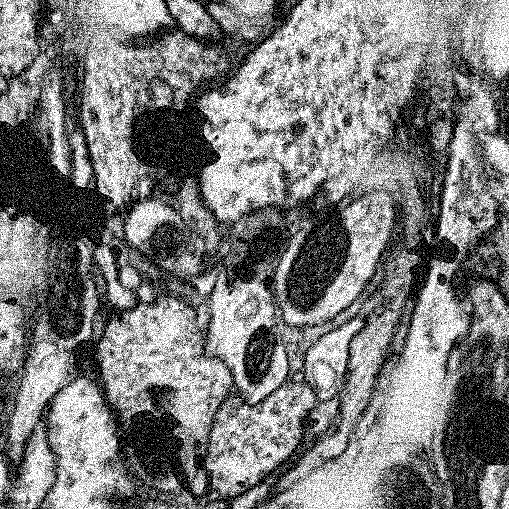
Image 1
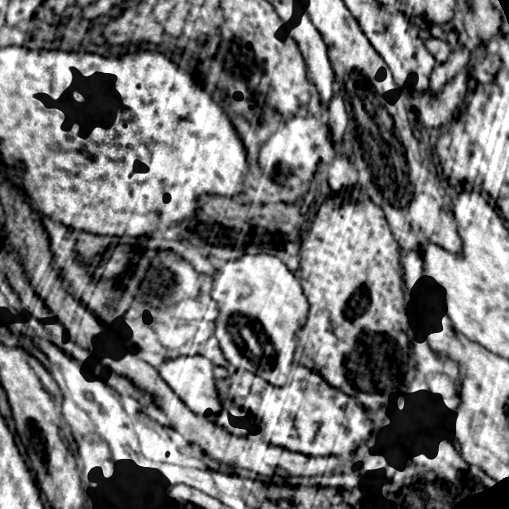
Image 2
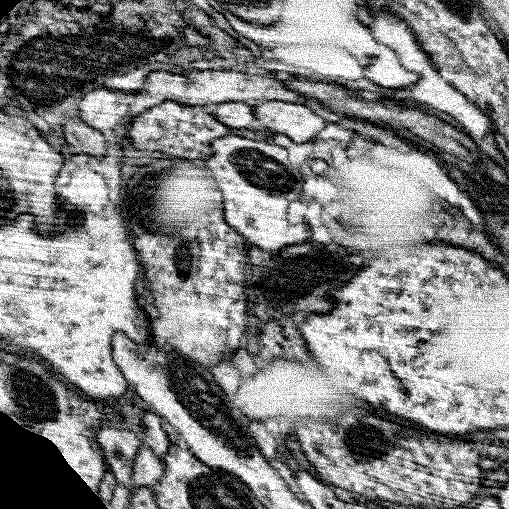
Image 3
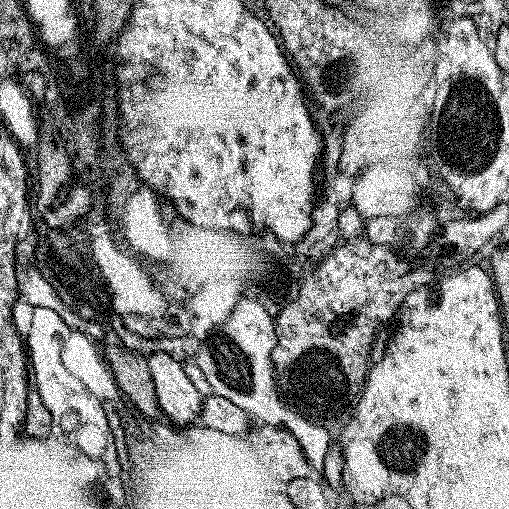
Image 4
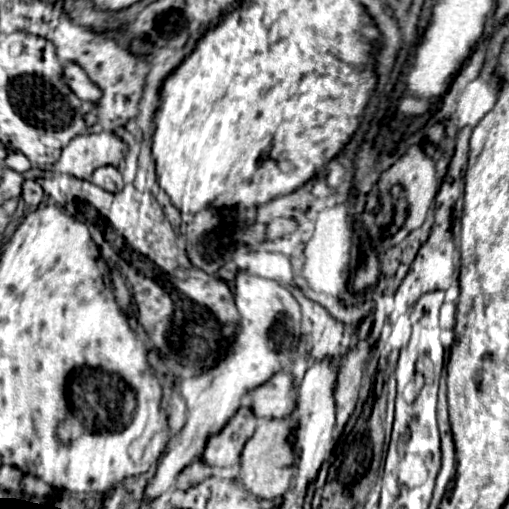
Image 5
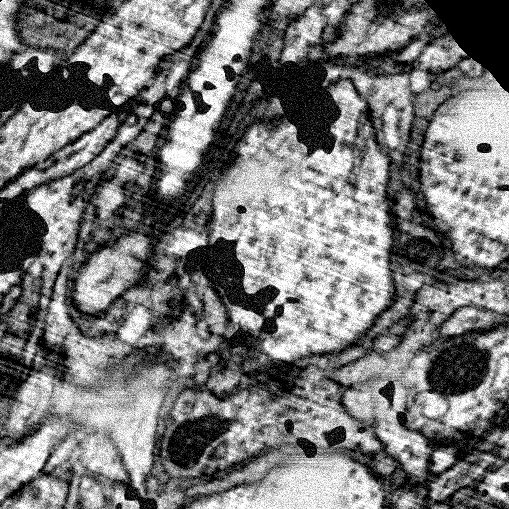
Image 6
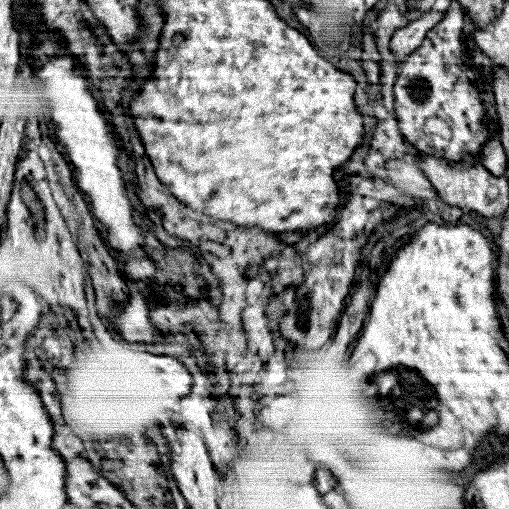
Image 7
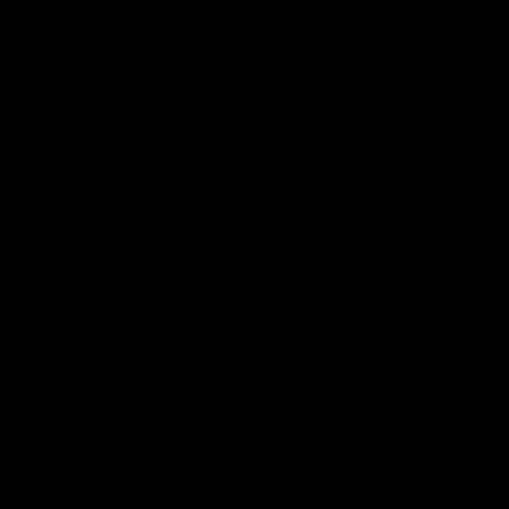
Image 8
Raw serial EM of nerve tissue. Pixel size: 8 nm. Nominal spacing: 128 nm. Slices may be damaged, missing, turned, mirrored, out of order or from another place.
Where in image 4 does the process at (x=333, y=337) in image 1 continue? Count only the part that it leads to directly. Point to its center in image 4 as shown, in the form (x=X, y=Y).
(x=181, y=401)

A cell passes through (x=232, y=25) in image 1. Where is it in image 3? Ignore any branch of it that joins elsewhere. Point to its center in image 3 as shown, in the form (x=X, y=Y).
(x=508, y=500)

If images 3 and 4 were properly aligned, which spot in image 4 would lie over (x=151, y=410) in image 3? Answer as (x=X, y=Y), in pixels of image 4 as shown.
(x=453, y=251)

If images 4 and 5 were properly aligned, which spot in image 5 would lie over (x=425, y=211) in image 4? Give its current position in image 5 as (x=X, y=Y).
(x=88, y=162)

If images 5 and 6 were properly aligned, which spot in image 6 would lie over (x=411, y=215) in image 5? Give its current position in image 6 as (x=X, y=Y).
(x=106, y=187)

